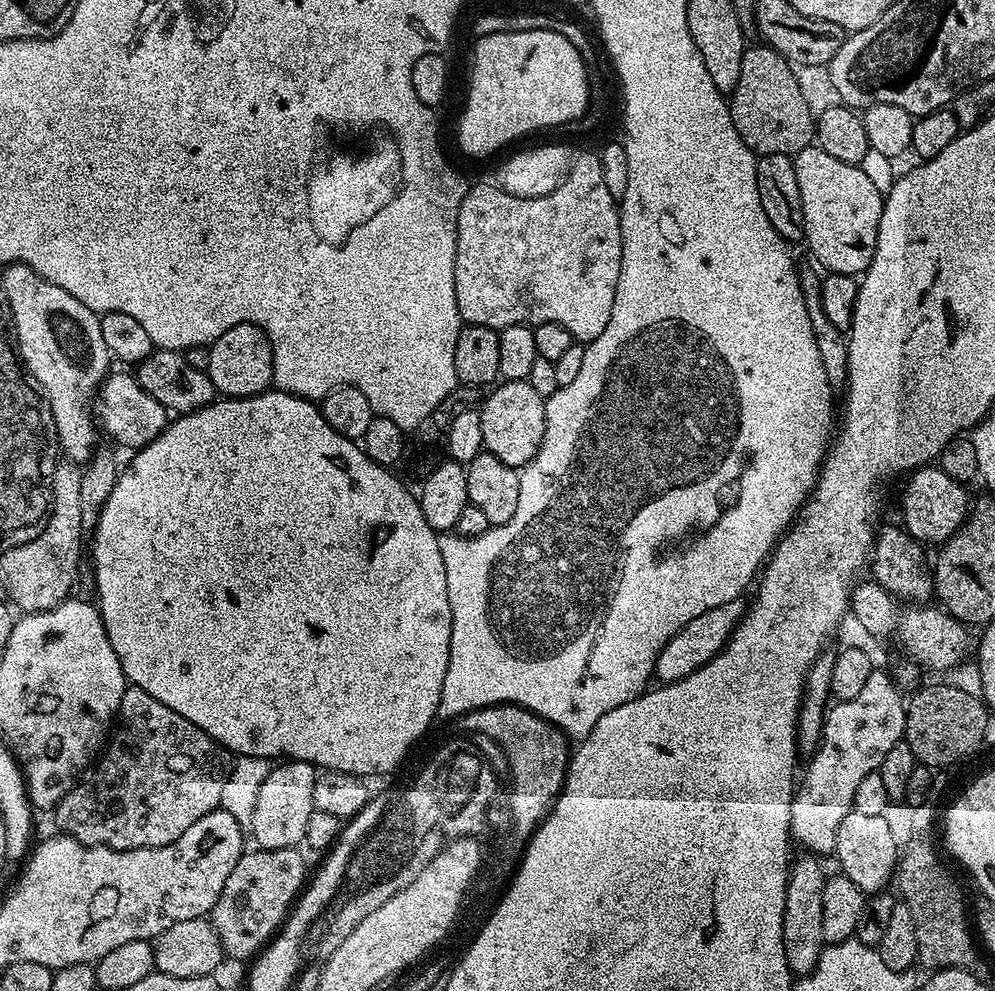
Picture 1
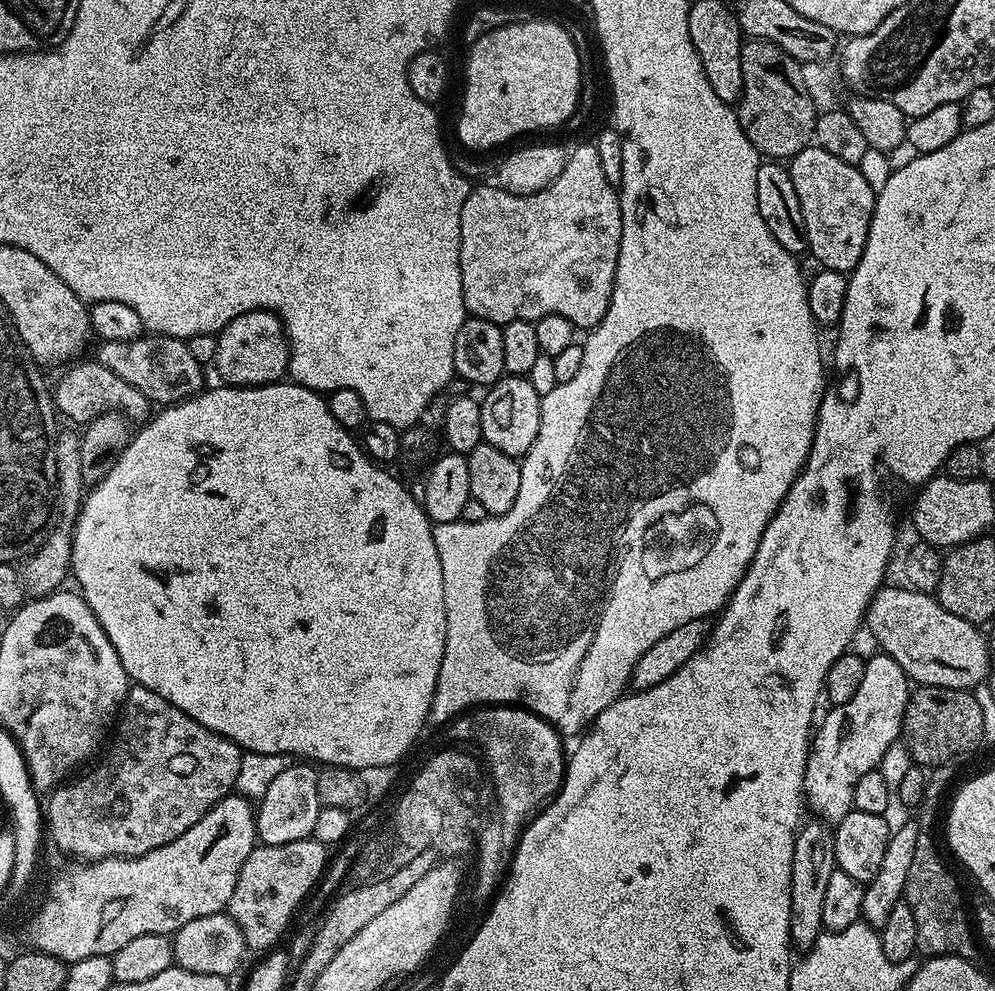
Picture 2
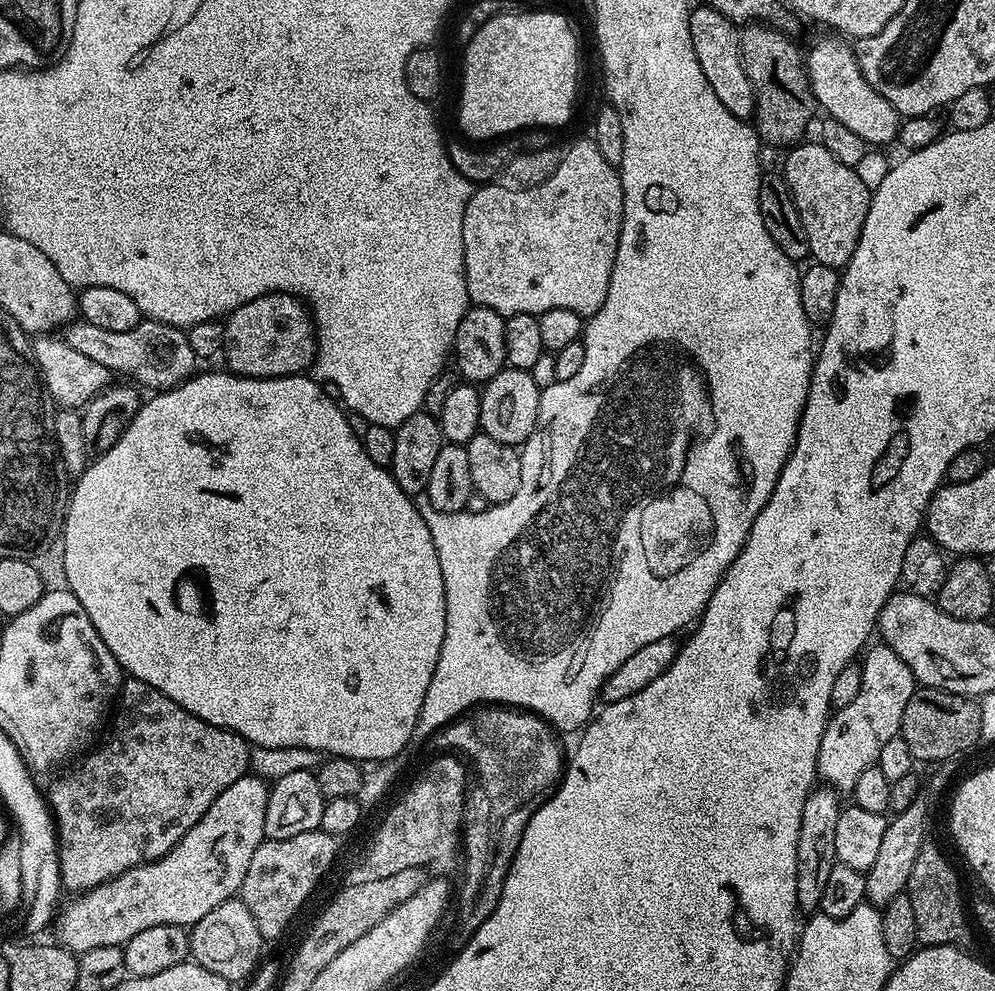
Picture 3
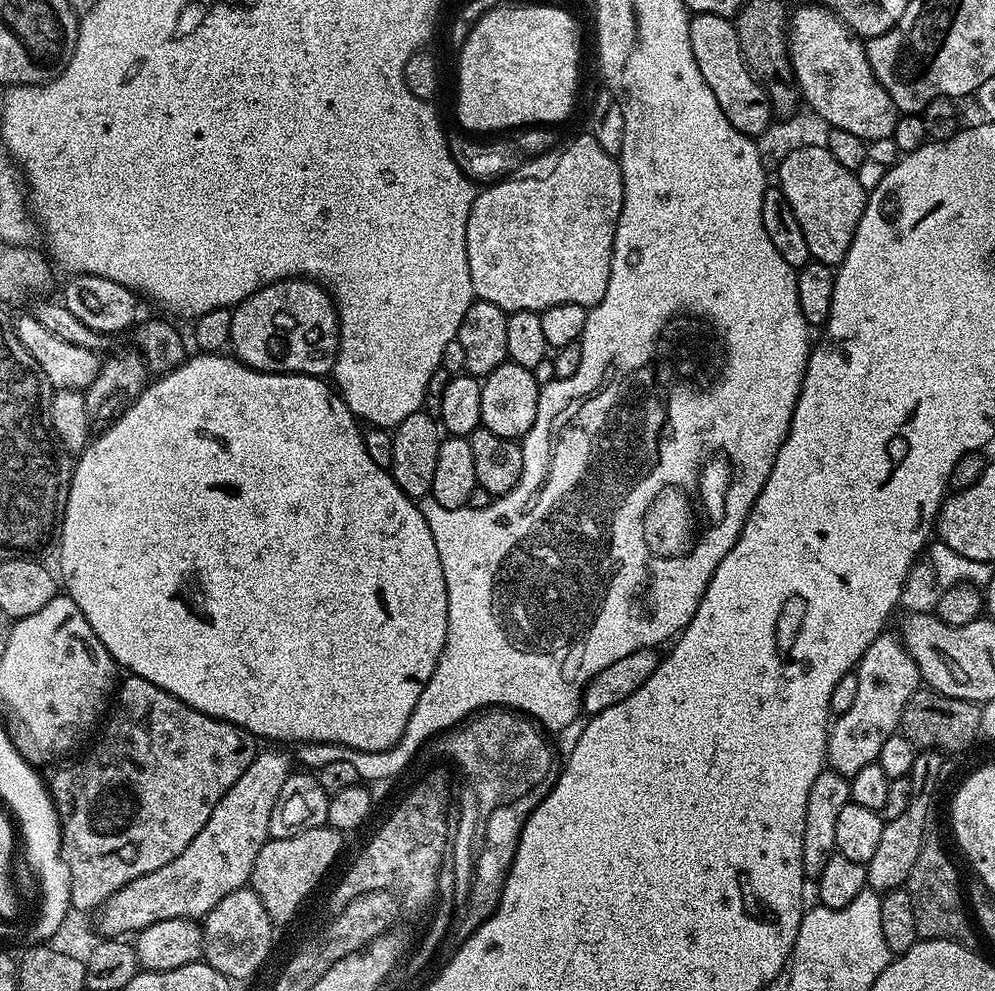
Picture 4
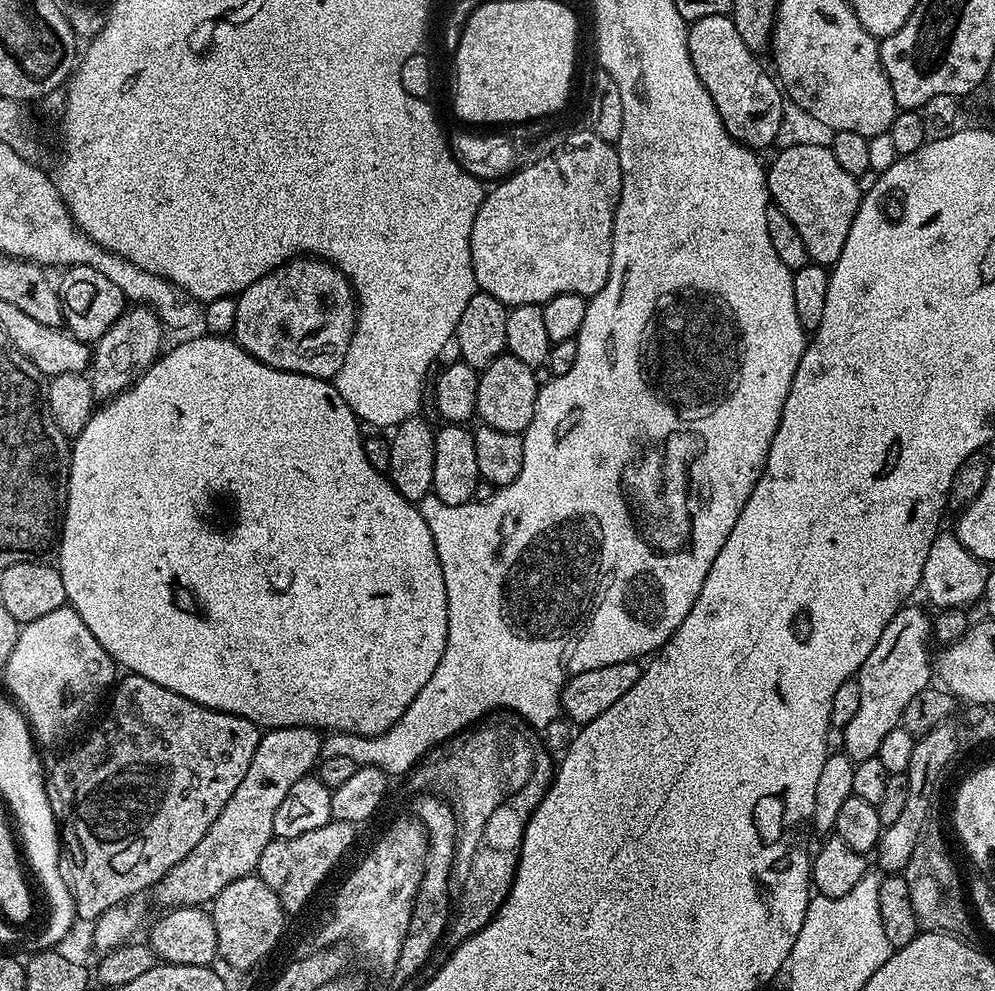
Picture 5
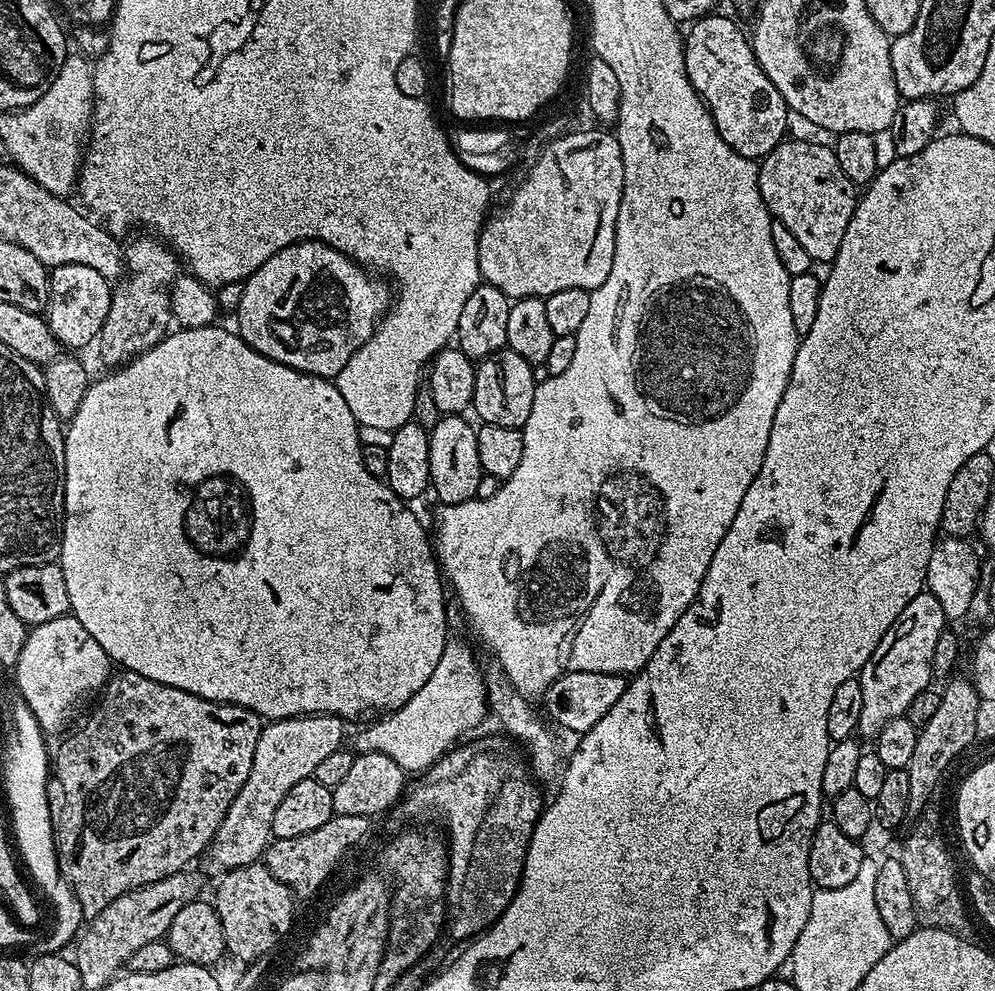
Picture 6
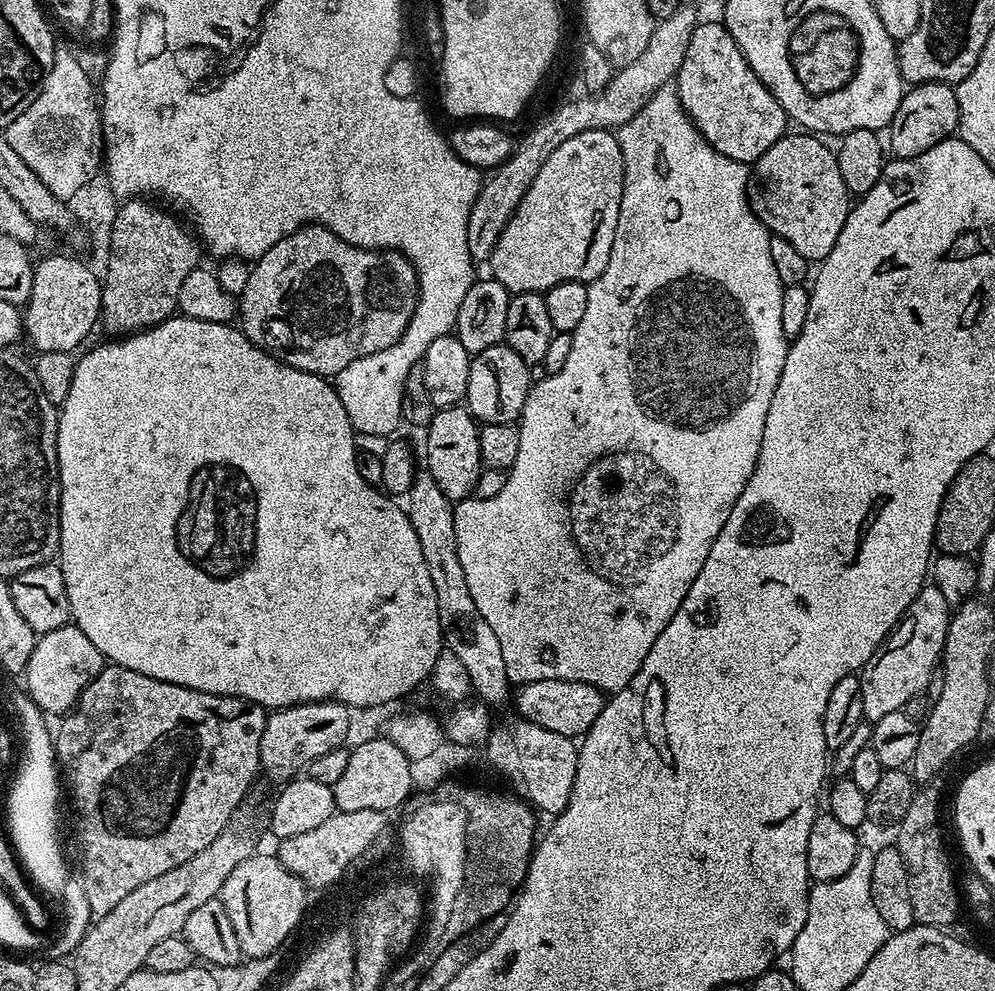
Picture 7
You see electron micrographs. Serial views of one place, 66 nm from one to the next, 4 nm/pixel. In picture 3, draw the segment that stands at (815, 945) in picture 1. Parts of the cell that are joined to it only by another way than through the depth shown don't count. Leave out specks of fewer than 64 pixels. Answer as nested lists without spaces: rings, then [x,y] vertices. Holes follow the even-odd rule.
[[[822,784],[815,787],[807,796],[806,804],[802,810],[801,829],[798,834],[797,851],[797,907],[804,913],[813,913],[820,905],[822,893],[826,890],[827,879],[836,859],[835,831],[838,826],[838,818],[842,801],[839,793],[828,785]]]

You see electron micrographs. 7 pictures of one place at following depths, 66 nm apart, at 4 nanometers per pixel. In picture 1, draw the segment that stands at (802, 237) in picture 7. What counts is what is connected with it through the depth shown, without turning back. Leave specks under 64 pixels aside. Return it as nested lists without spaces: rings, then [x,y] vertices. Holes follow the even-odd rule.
[[[815,146],[797,152],[793,166],[801,195],[804,240],[813,258],[828,272],[859,277],[874,258],[884,196],[858,164],[838,162]]]

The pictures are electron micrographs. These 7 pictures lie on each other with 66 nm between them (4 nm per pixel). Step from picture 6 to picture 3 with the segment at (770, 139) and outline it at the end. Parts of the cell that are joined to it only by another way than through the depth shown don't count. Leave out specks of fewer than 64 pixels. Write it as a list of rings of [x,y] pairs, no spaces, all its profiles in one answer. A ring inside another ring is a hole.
[[[703,6],[693,7],[688,13],[690,26],[690,42],[694,42],[694,54],[698,54],[698,66],[702,66],[702,74],[706,74],[706,82],[710,82],[710,90],[718,94],[718,102],[734,114],[734,118],[751,121],[756,114],[756,95],[750,78],[746,78],[746,70],[742,66],[740,53],[740,34],[737,25],[731,24],[718,10]]]

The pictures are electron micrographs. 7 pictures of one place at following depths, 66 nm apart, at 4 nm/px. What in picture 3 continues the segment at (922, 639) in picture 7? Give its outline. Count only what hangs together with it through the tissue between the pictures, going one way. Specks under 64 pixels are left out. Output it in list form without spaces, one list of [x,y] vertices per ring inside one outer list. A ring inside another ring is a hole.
[[[876,643],[863,653],[860,664],[862,686],[854,697],[854,702],[850,702],[850,706],[835,709],[829,715],[815,756],[817,777],[840,794],[851,794],[860,775],[871,764],[875,764],[882,754],[882,746],[886,746],[890,738],[901,735],[903,711],[918,689],[914,674],[902,662],[902,658],[885,643]]]

